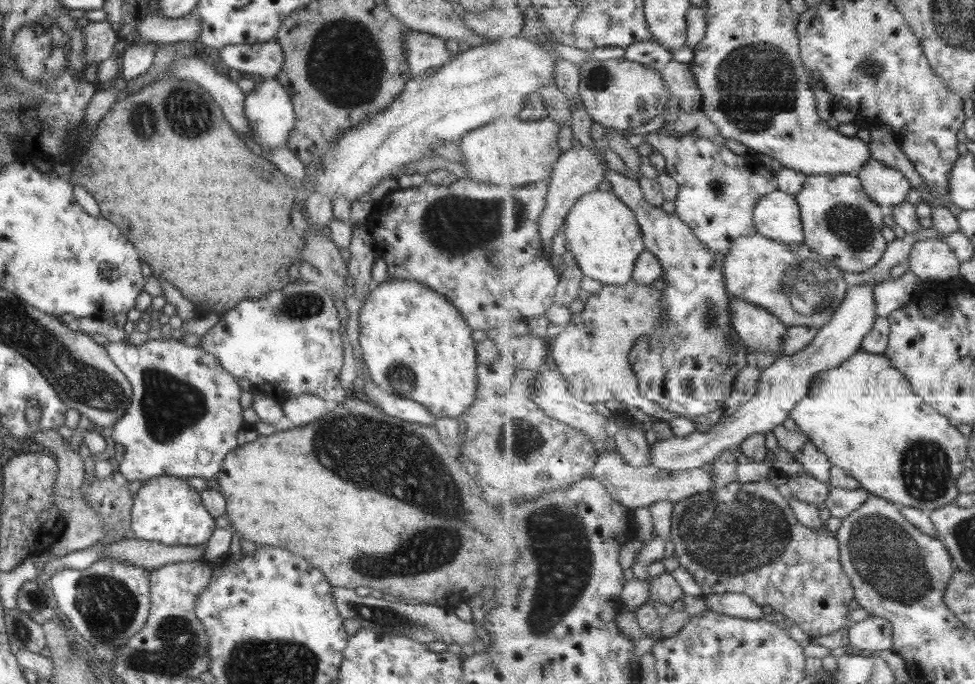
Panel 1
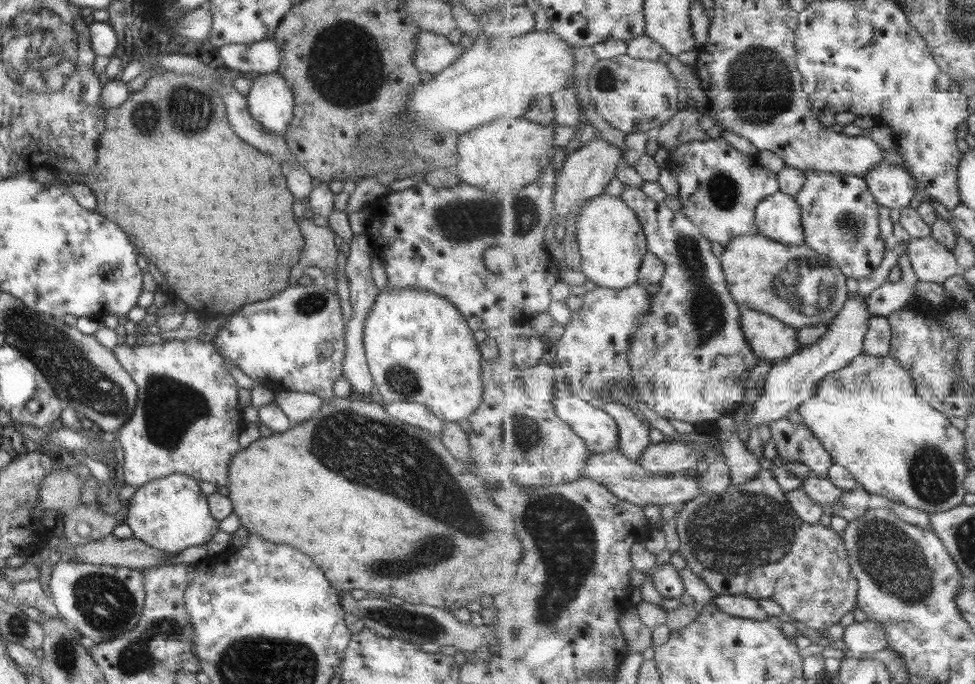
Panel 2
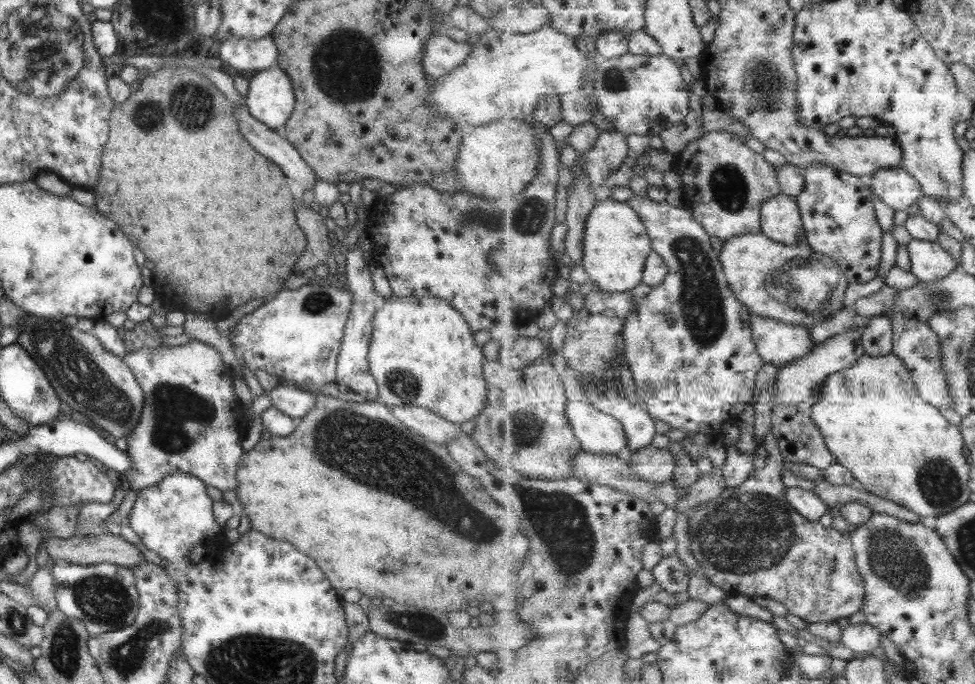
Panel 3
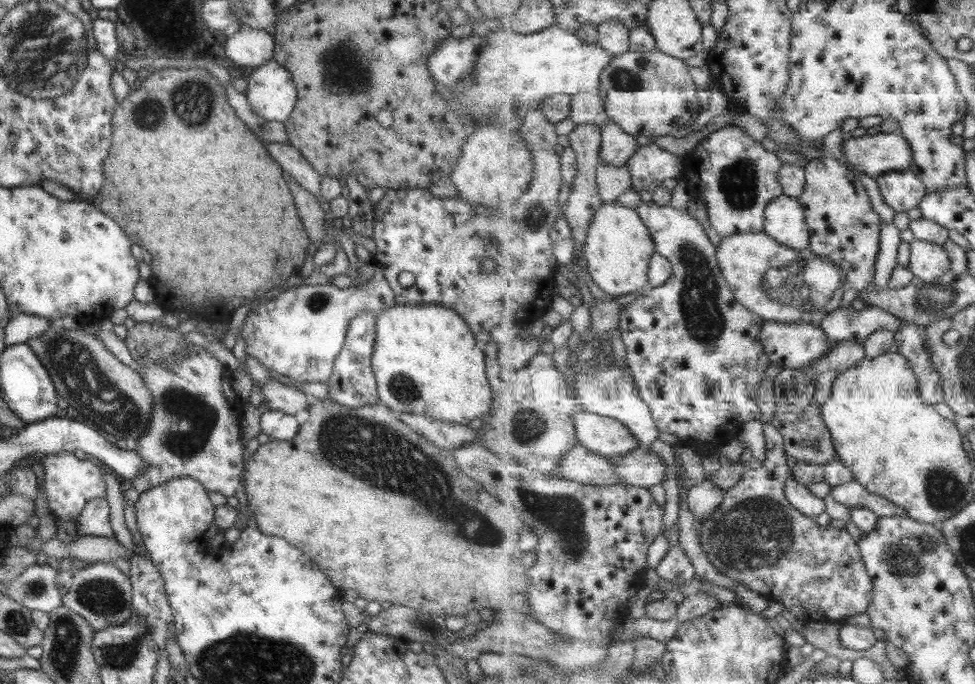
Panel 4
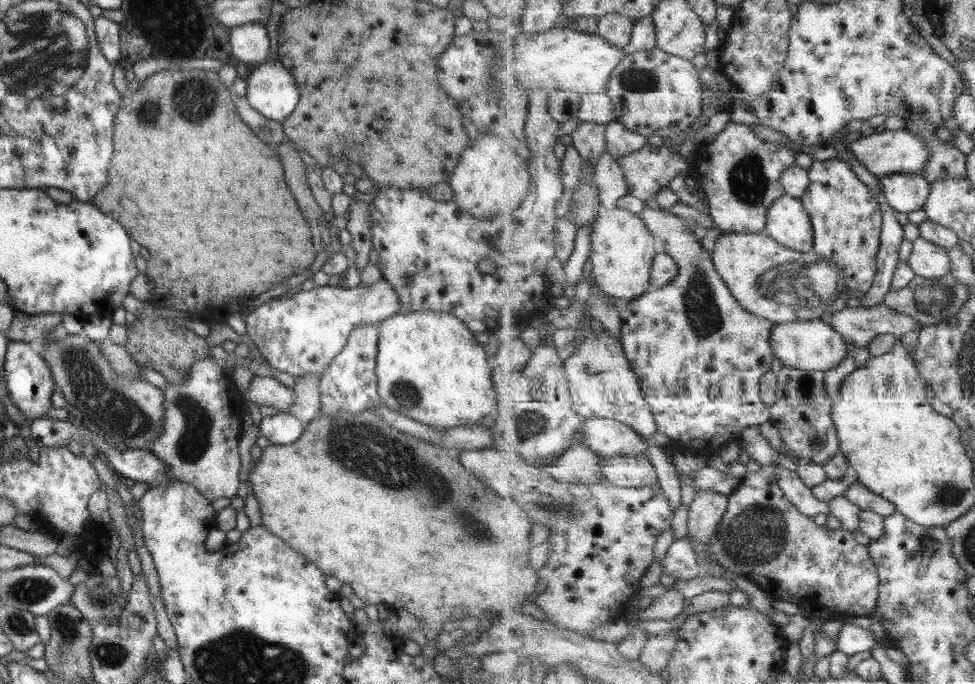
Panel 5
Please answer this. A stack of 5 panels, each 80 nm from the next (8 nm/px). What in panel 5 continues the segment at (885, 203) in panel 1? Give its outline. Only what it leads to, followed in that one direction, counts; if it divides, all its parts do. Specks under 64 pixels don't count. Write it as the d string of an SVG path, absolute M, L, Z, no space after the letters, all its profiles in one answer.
M893 173L880 178L889 205L897 212L924 210L932 193L932 183L923 175Z

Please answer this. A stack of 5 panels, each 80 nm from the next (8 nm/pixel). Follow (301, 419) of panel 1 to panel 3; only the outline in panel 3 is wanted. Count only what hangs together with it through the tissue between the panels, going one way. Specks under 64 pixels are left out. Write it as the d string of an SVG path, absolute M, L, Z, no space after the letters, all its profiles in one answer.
M277 384L269 392L266 392L269 400L267 405L275 407L283 414L286 414L289 418L298 421L302 416L305 416L316 405L316 392L303 391L290 385Z

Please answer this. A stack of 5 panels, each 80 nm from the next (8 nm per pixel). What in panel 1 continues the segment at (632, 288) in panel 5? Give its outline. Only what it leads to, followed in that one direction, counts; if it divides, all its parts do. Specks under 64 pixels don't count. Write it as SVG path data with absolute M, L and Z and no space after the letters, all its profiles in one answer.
M613 190L596 191L581 196L566 216L566 247L574 252L584 276L599 280L604 285L624 285L633 280L635 263L646 250L644 231L633 210Z

